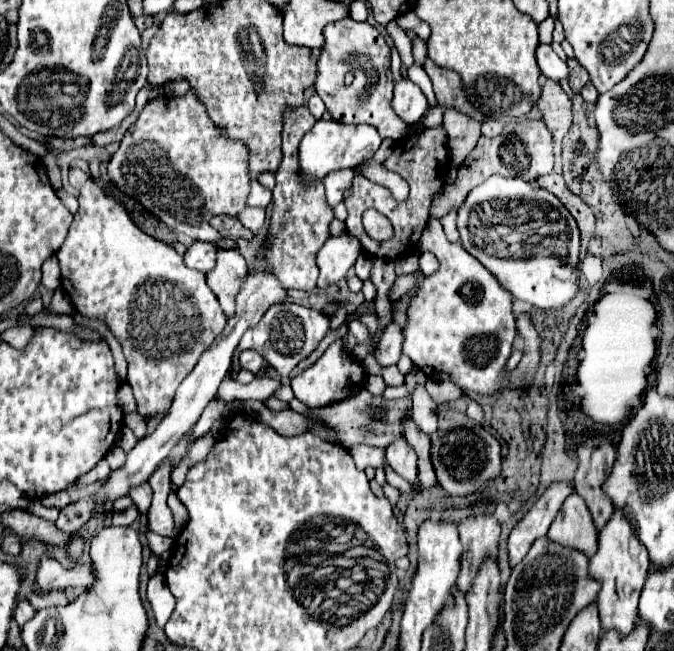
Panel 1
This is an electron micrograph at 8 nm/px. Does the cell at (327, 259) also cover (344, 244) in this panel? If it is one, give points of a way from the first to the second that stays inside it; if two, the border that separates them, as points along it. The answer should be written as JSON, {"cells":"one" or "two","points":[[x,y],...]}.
{"cells":"one","points":[[332,251]]}

